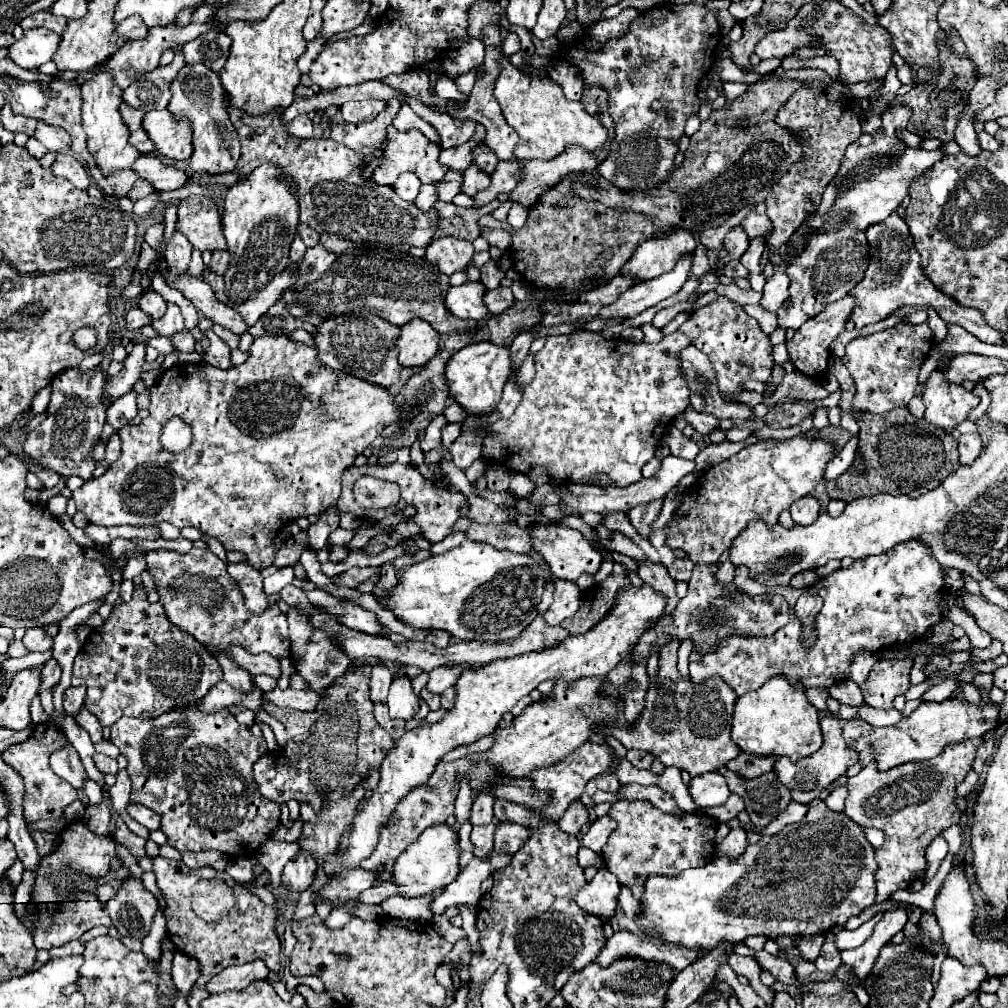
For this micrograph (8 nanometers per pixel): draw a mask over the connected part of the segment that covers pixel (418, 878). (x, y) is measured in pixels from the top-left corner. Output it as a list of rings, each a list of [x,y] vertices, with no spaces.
[[[446,824],[426,828],[418,840],[400,854],[392,866],[392,882],[398,886],[398,896],[404,898],[418,898],[426,896],[434,890],[440,890],[456,880],[460,866],[458,866],[460,846],[458,846],[458,834],[454,828],[448,828]]]

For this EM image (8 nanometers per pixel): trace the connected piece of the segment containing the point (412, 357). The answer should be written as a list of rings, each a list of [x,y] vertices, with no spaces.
[[[410,320],[402,326],[398,346],[398,360],[402,366],[424,366],[436,352],[440,334],[426,320]]]

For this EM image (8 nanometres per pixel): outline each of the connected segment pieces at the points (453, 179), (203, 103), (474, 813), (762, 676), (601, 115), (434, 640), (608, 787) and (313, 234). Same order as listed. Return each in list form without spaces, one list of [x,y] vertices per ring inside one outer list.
[[[448,172],[438,184],[438,200],[446,200],[446,202],[452,202],[452,198],[460,192],[460,178],[462,178],[462,172]]]
[[[194,64],[184,66],[176,80],[172,82],[172,100],[168,104],[168,110],[176,118],[188,118],[192,124],[192,144],[194,154],[190,158],[192,172],[206,172],[206,174],[228,174],[236,168],[236,162],[240,160],[240,140],[238,134],[228,118],[226,112],[226,98],[224,88],[220,84],[220,78],[206,66]]]
[[[488,792],[480,794],[480,796],[474,800],[472,805],[471,815],[469,818],[471,824],[490,824],[490,822],[494,820],[492,804],[494,804],[492,794],[488,794]]]
[[[908,540],[902,544],[896,544],[892,550],[878,554],[878,556],[868,556],[862,560],[854,560],[850,568],[840,568],[832,572],[830,576],[822,578],[818,584],[808,588],[810,592],[816,592],[822,596],[824,606],[820,614],[816,616],[818,622],[818,640],[814,648],[804,650],[800,644],[800,620],[790,614],[790,622],[776,630],[772,636],[728,636],[718,642],[716,652],[708,652],[700,656],[700,652],[692,650],[690,654],[690,680],[694,684],[700,684],[706,680],[710,674],[718,674],[732,690],[742,696],[750,690],[758,690],[766,680],[774,676],[784,676],[790,684],[802,682],[804,688],[828,688],[836,682],[848,680],[848,668],[852,662],[852,656],[858,650],[882,650],[886,646],[902,644],[902,646],[912,646],[916,644],[928,628],[938,624],[942,620],[942,586],[944,586],[944,568],[930,556],[928,546],[924,546],[918,540]]]
[[[586,86],[584,88],[584,96],[582,96],[582,104],[606,128],[612,128],[612,118],[608,114],[608,94],[602,88],[590,88],[590,86]]]
[[[432,630],[428,636],[426,636],[426,642],[430,642],[430,644],[434,644],[434,646],[438,646],[438,648],[444,648],[444,646],[448,646],[450,644],[450,634],[448,632],[444,632],[444,630]]]
[[[604,774],[602,778],[598,776],[594,782],[588,782],[586,794],[594,794],[596,790],[604,790],[604,792],[612,792],[614,794],[616,788],[620,788],[620,784],[616,782],[616,778],[612,774]]]
[[[300,224],[300,226],[298,226],[298,234],[300,234],[302,242],[304,242],[308,248],[310,248],[310,246],[316,246],[316,244],[320,242],[320,236],[318,236],[318,232],[316,232],[314,228],[306,226],[306,224]]]

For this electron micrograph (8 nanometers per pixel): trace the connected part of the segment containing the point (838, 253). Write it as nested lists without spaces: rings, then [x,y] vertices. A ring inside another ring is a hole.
[[[848,224],[838,226],[828,234],[814,234],[804,248],[804,254],[788,268],[790,284],[790,306],[782,306],[778,316],[778,328],[798,330],[806,320],[814,318],[824,306],[844,298],[864,276],[868,266],[868,242],[864,232],[854,232]]]

